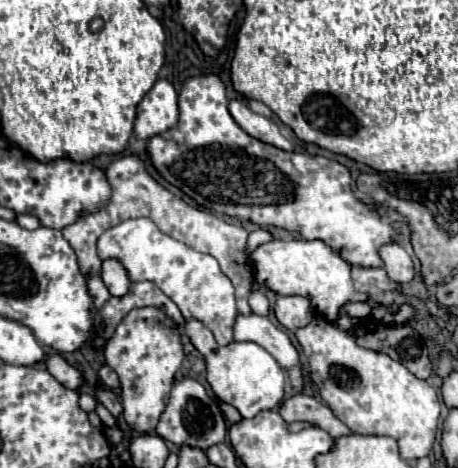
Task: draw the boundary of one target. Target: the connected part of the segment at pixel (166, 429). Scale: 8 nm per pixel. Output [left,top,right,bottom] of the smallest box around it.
[156,378,228,448]

